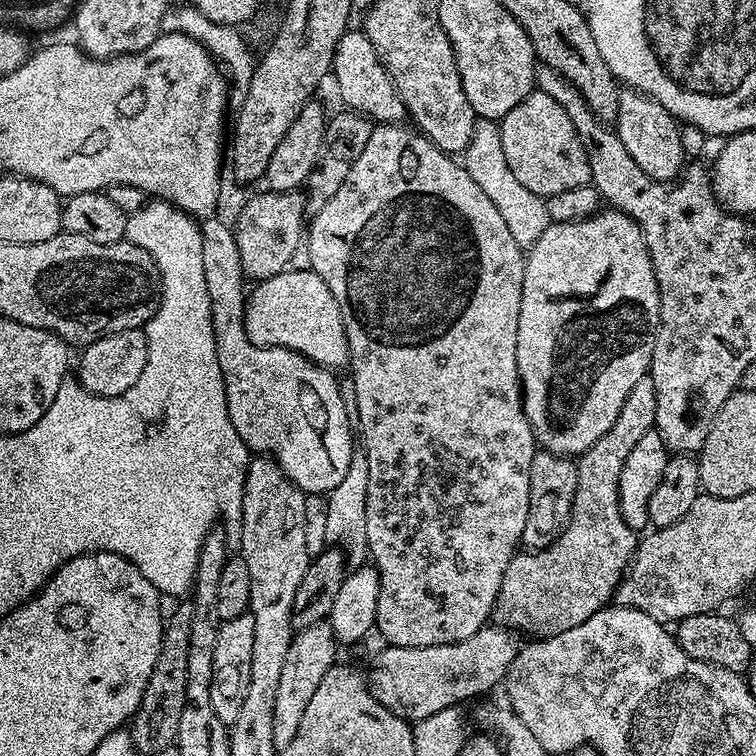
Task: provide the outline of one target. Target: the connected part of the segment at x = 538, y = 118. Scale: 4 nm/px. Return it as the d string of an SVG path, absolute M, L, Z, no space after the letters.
M534 90L510 114L506 114L499 121L500 137L502 138L502 150L506 154L506 162L510 162L510 170L514 170L514 178L526 186L534 194L542 198L562 194L562 190L574 190L574 186L582 186L592 179L590 174L590 162L586 158L586 150L574 130L574 122L570 122L570 114L550 98L550 94Z

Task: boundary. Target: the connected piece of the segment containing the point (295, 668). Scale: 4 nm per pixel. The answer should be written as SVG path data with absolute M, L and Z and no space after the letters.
M321 622L309 628L299 629L292 637L290 650L286 650L286 663L282 666L282 679L278 682L278 698L274 700L274 746L282 749L294 742L294 734L298 734L298 722L302 722L302 714L306 714L306 706L318 690L318 682L333 664L337 663L336 648L338 641L332 632L332 625Z

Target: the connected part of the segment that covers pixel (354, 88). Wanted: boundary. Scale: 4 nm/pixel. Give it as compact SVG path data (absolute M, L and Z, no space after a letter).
M352 28L344 32L335 48L332 74L334 80L336 76L340 96L349 109L361 112L369 119L384 124L401 123L407 117L405 104L397 94L393 80L390 79L377 56L377 51L362 30Z

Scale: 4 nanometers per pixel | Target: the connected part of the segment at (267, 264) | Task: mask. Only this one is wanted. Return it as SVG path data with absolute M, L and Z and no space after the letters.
M300 190L263 191L245 202L240 217L234 223L240 265L244 268L245 277L252 279L253 276L256 282L285 271L291 265L288 263L295 258L296 251L299 248L301 251L306 236L305 193Z

